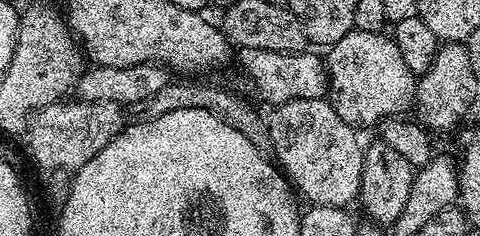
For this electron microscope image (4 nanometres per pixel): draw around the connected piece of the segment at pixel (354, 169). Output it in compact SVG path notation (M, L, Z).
M325 98L286 101L268 117L270 147L291 184L311 204L340 206L357 200L361 194L363 155L357 130L343 121Z

